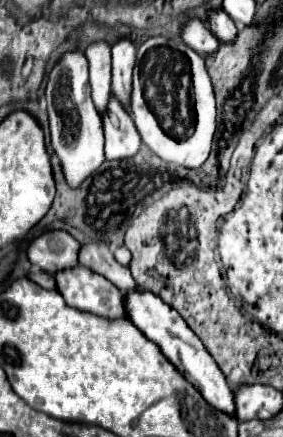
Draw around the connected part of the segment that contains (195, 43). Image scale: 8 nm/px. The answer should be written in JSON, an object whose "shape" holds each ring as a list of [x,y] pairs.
{"shape":[[[189,17],[181,27],[181,41],[187,43],[191,49],[195,49],[201,55],[209,55],[217,51],[217,37],[209,31],[209,27],[199,21],[197,17]]]}

